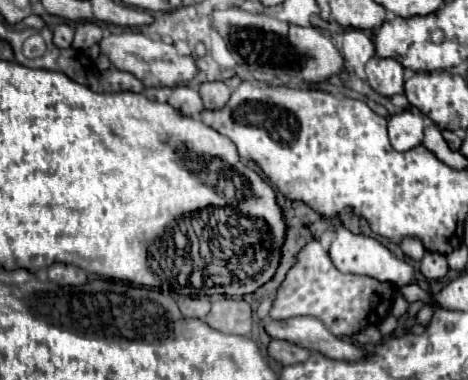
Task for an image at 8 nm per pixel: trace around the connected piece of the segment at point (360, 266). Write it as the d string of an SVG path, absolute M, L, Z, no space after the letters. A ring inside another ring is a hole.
M339 226L337 230L337 238L335 242L331 244L331 260L333 264L341 270L341 272L351 272L351 274L365 274L365 276L371 276L375 280L387 280L391 284L395 284L397 288L401 288L403 284L411 282L413 280L413 266L399 260L389 248L385 248L379 240L367 236L367 234L353 234L349 232L347 228Z

